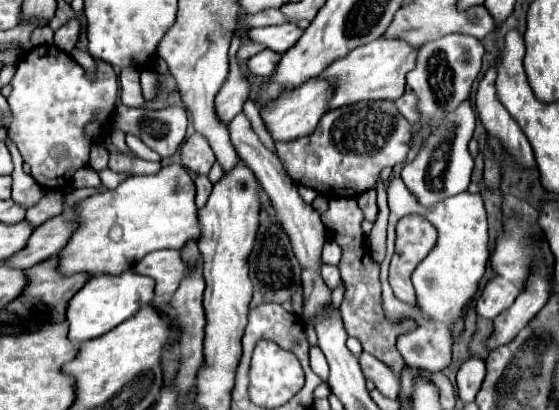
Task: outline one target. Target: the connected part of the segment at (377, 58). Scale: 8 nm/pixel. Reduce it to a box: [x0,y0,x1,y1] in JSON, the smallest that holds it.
[317,38,417,110]

